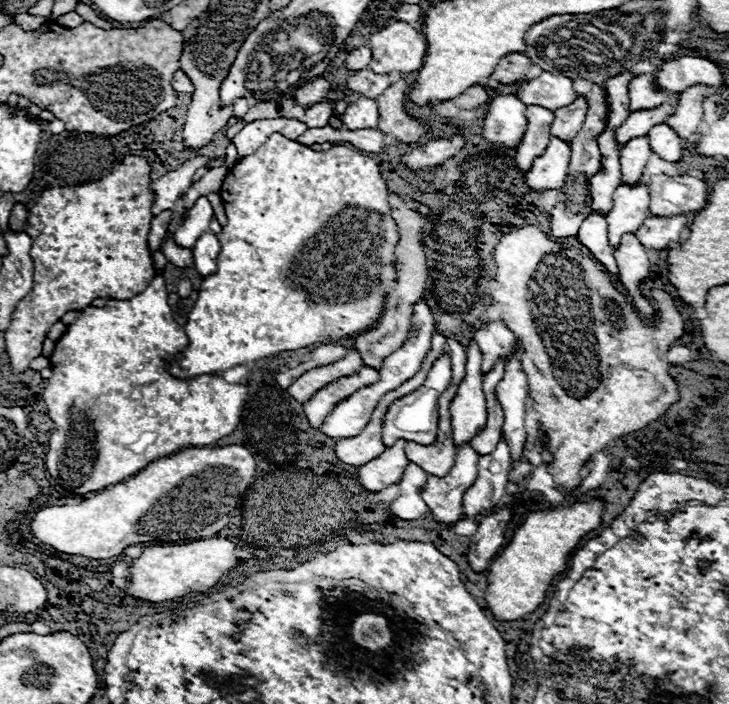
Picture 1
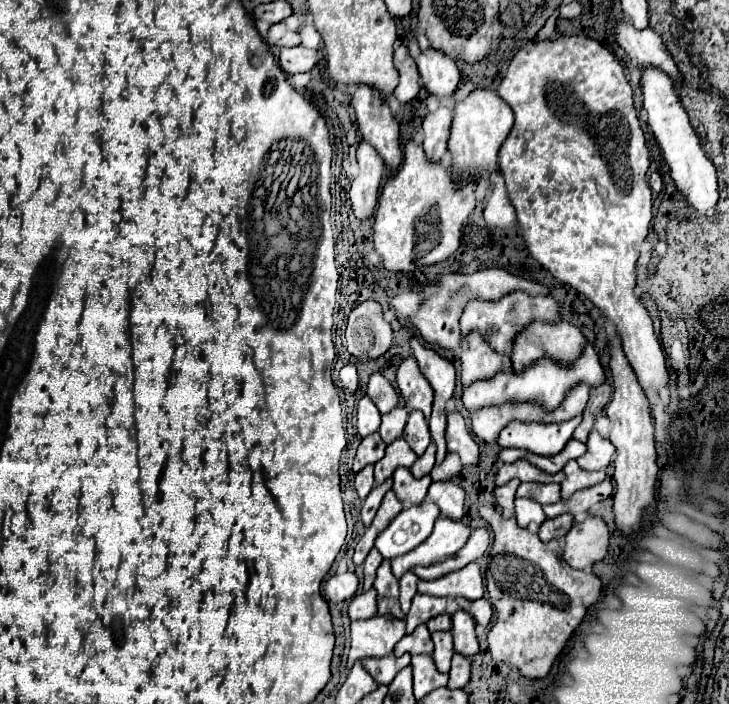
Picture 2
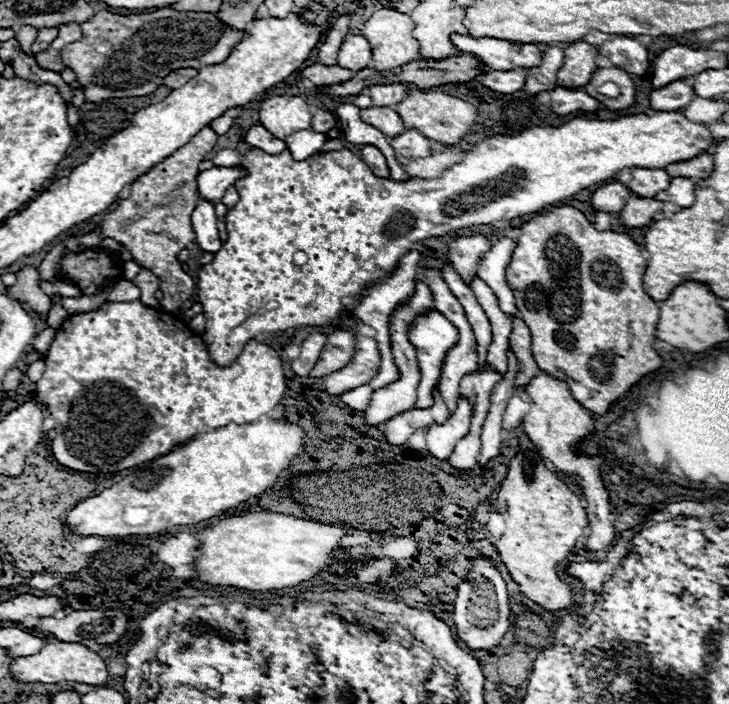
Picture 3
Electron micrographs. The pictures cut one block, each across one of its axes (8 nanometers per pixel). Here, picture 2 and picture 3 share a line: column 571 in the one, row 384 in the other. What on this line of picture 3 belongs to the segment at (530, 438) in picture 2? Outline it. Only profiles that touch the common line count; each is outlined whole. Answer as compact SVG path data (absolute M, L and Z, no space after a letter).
M434 310L414 322L410 340L416 346L418 362L422 368L422 380L414 408L430 408L434 404L432 390L440 382L442 364L448 350L458 342L458 330L454 328L454 324L450 324L450 320Z

